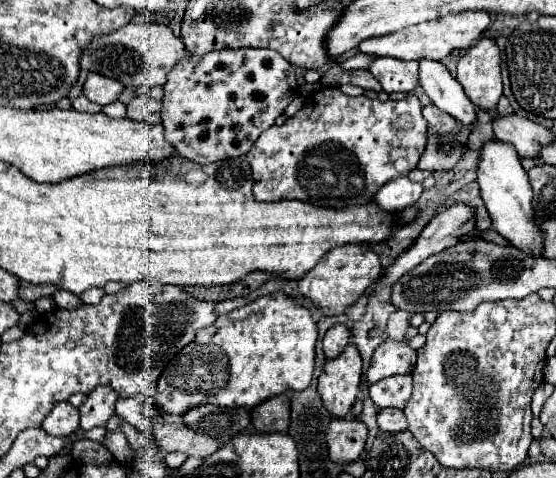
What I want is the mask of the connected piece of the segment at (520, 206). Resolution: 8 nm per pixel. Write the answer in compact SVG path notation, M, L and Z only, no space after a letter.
M497 139L483 143L477 183L481 187L481 197L491 215L493 227L521 251L539 255L539 235L535 235L535 217L531 211L531 185L527 171L521 167L519 155L515 155L511 145L505 145Z

